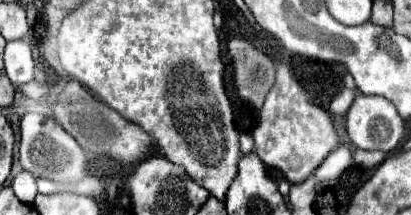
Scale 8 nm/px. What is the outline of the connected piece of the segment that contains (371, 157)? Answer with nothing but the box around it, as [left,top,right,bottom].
[353,150,385,168]

